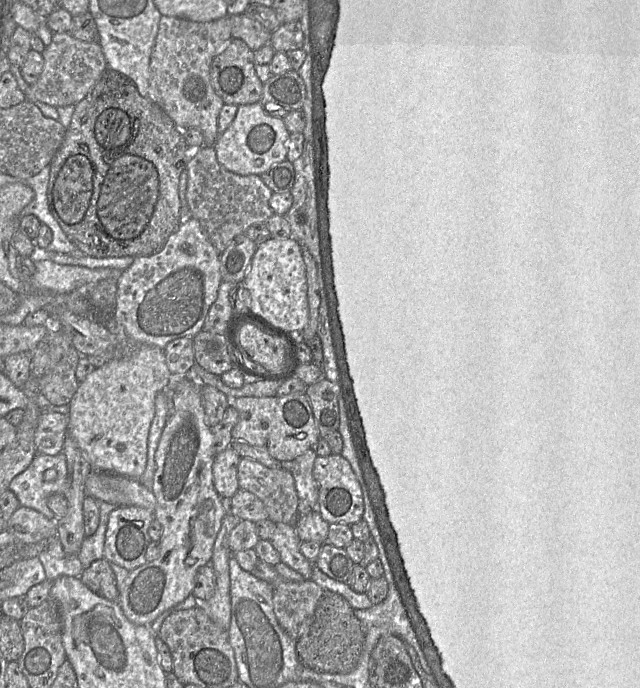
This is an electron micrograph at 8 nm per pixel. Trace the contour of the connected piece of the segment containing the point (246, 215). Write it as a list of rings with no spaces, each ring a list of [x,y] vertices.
[[[203,145],[188,161],[186,199],[189,215],[197,219],[210,242],[221,254],[238,235],[253,224],[266,223],[274,214],[269,200],[273,192],[259,175],[238,175],[225,169],[217,160],[214,146]]]

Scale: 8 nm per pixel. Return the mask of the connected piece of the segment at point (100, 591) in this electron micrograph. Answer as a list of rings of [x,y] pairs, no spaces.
[[[102,558],[92,562],[88,568],[83,570],[80,579],[97,595],[118,602],[120,593],[116,576],[107,559]]]

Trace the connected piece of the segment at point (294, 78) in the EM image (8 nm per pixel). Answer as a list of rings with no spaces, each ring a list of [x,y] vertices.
[[[294,69],[271,75],[263,83],[260,104],[270,116],[283,118],[293,111],[302,111],[305,101],[305,84]]]

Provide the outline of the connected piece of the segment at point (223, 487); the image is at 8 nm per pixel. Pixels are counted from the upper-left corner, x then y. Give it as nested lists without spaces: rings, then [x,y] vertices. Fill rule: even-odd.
[[[231,447],[215,455],[212,479],[214,488],[222,499],[230,499],[239,489],[237,468],[241,458]]]

